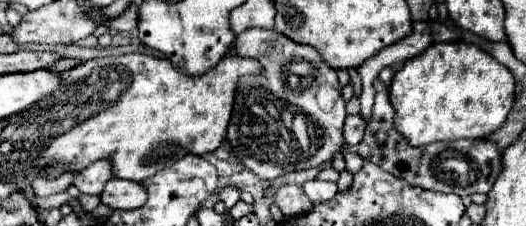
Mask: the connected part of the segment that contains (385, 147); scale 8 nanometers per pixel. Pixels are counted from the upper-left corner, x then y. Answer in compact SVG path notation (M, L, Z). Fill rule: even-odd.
M375 80L375 104L373 104L373 114L371 120L365 126L365 136L357 146L357 152L361 158L371 160L379 164L383 170L391 172L393 176L403 178L411 186L421 186L437 192L453 192L459 196L471 196L471 194L487 194L499 172L501 172L501 150L493 140L455 140L455 142L433 142L427 146L411 146L403 136L399 136L395 128L395 108L389 100L389 88L381 82ZM473 164L475 168L475 182L467 182L467 170ZM457 174L457 176L453 176Z

